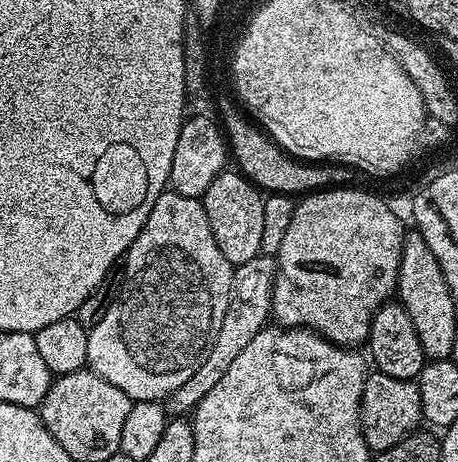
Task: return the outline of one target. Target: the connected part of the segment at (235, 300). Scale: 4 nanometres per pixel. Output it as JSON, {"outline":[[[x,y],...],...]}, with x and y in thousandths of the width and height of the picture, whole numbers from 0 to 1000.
{"outline":[[[566,552],[541,561],[541,569],[524,569],[511,576],[507,595],[507,630],[498,639],[498,673],[489,673],[489,690],[480,697],[480,716],[472,716],[472,734],[454,760],[454,768],[428,794],[406,827],[369,859],[360,861],[358,879],[365,896],[406,894],[421,896],[426,879],[480,820],[489,820],[489,803],[507,794],[507,784],[524,771],[524,760],[559,734],[559,725],[572,712],[583,710],[594,686],[594,621],[598,597],[607,584],[600,558],[590,552]]]}

